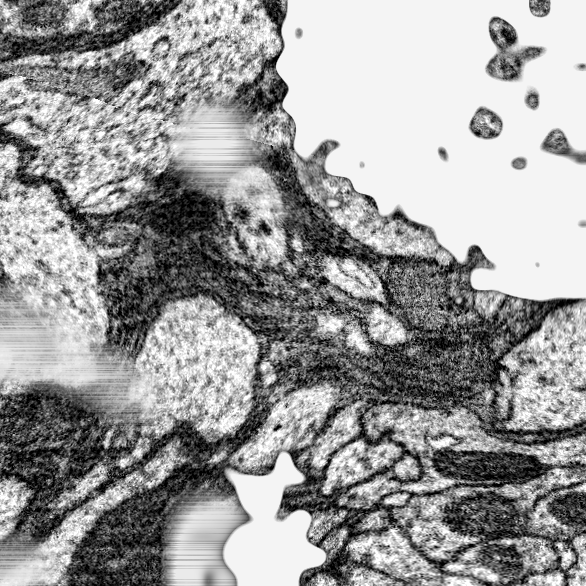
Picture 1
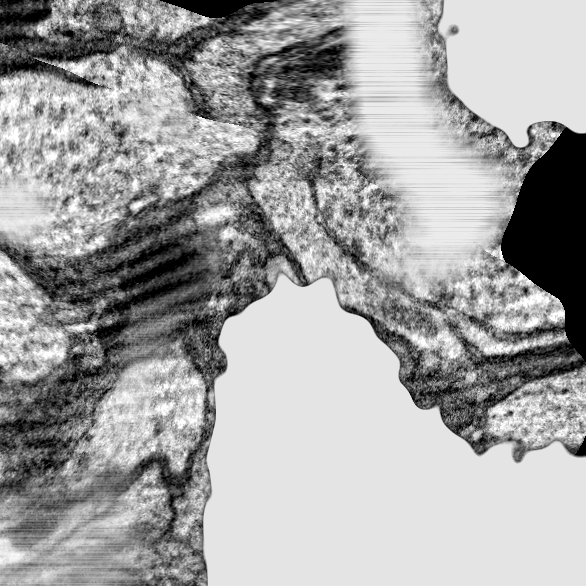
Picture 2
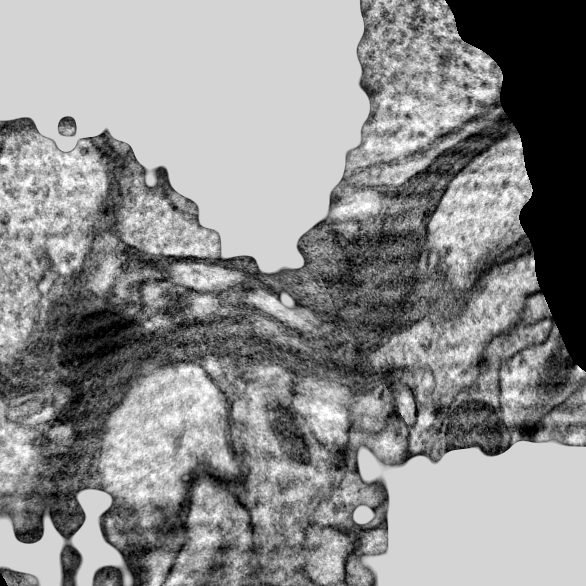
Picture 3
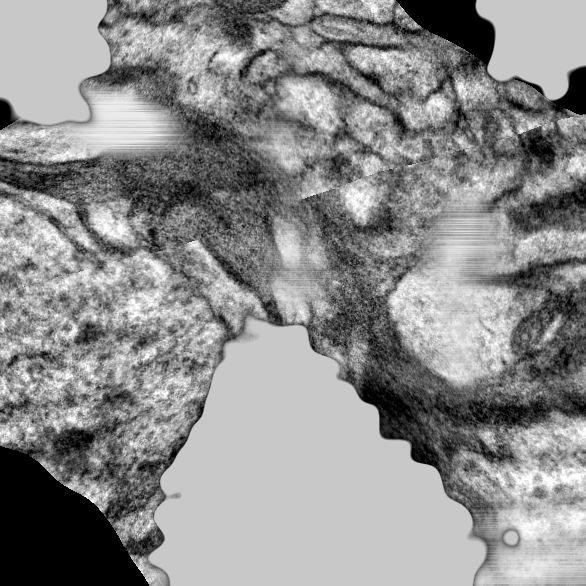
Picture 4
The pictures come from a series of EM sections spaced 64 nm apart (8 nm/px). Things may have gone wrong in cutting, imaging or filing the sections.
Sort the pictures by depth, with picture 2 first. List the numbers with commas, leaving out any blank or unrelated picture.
2, 3, 4, 1

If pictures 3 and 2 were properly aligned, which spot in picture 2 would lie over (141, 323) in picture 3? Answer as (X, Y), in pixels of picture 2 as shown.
(210, 293)

